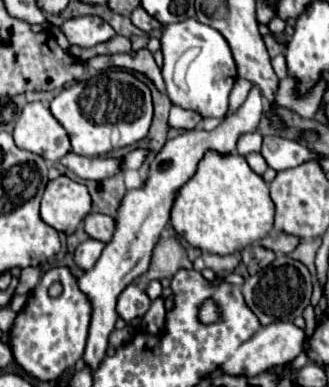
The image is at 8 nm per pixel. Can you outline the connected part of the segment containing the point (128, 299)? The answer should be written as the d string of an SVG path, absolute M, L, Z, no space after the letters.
M130 284L120 296L118 296L118 304L116 304L116 312L122 320L130 322L138 316L144 316L150 308L150 298L146 296L144 290L140 290L138 286Z

